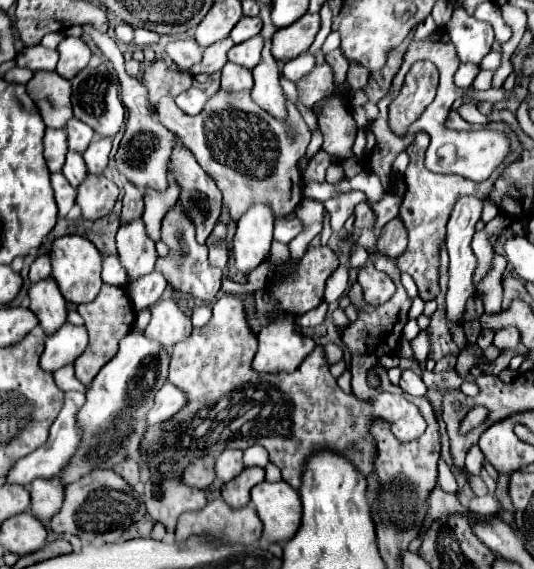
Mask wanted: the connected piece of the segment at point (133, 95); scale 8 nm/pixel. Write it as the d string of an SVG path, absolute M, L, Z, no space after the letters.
M92 25L84 27L84 33L90 35L90 39L100 47L100 51L110 59L110 63L114 65L116 73L118 73L118 81L120 81L120 97L122 103L128 111L128 119L126 119L126 133L120 141L120 149L116 153L116 165L118 169L132 181L136 183L136 187L154 187L158 191L164 191L168 187L168 175L166 175L166 163L170 159L170 147L174 147L174 135L162 127L162 123L154 121L154 115L150 111L150 103L148 103L148 95L146 95L146 87L142 87L140 79L130 77L124 69L124 55L116 43L116 39L112 39L108 33L100 33L98 29L94 29Z

